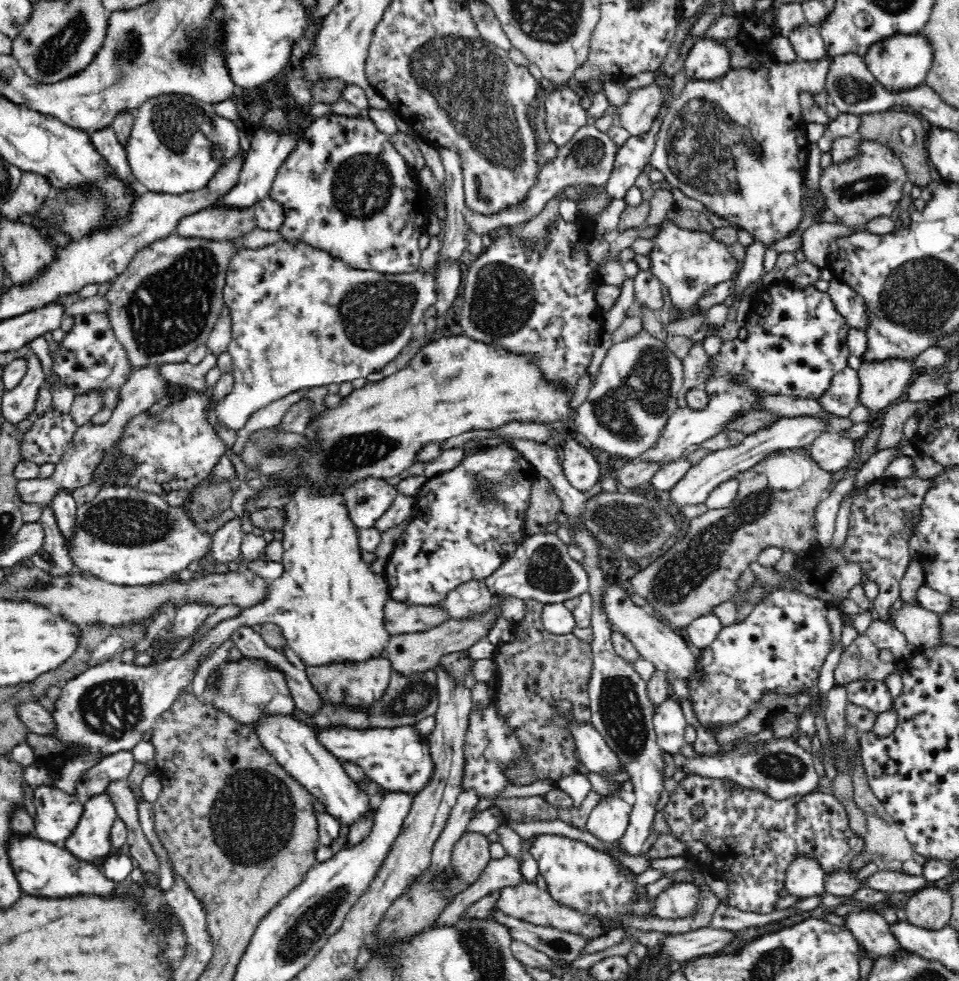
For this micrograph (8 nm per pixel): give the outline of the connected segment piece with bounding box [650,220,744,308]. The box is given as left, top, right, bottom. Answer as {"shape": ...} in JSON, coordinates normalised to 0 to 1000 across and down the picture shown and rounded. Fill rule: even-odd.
{"shape":[[[697,224],[688,231],[689,235],[681,244],[683,250],[678,258],[678,275],[698,294],[700,308],[708,310],[710,314],[719,314],[736,294],[763,285],[776,271],[776,265],[772,266],[772,263],[765,261],[759,249],[741,243],[734,235],[710,232]]]}

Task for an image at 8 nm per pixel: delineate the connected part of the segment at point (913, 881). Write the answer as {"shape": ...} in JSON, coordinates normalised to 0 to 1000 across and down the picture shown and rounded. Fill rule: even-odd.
{"shape":[[[916,888],[904,897],[905,903],[918,909],[951,909],[966,905],[961,892],[953,893],[941,888]]]}

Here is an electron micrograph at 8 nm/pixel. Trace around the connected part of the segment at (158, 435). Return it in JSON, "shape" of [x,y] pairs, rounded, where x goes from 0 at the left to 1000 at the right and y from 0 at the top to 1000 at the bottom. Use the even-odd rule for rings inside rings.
{"shape":[[[200,398],[193,409],[175,415],[168,420],[168,427],[156,429],[150,421],[144,423],[131,435],[128,448],[112,465],[113,470],[102,480],[104,484],[114,475],[117,463],[123,459],[139,461],[146,472],[146,481],[136,489],[122,489],[123,492],[136,492],[140,496],[154,498],[172,506],[179,499],[200,498],[219,482],[222,475],[234,464],[235,454],[225,445],[223,435],[215,429],[214,416],[216,406]]]}

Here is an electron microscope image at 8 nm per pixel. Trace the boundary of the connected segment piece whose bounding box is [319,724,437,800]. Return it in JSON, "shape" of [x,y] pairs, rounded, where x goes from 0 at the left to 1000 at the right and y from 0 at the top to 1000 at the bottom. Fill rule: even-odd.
{"shape":[[[432,738],[381,745],[350,741],[333,746],[333,751],[336,758],[353,775],[368,775],[377,781],[382,791],[387,792],[401,805],[423,808],[430,815],[447,802],[456,786],[456,779],[448,764],[448,751],[438,748]]]}

